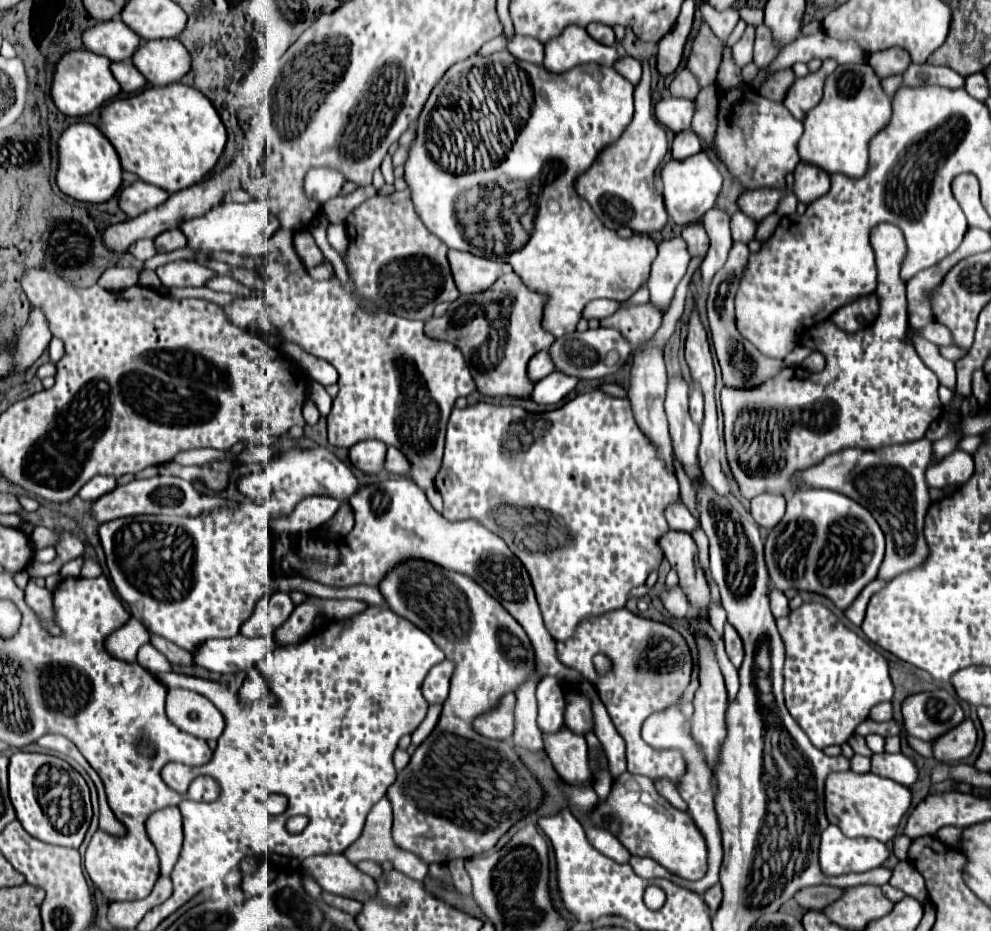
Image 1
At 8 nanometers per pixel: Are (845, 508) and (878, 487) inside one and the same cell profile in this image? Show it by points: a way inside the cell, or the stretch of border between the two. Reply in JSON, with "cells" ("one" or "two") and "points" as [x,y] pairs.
{"cells":"two","points":[[798,487],[828,489],[844,494],[844,496],[864,506],[876,519],[882,532],[885,534],[885,558],[880,566],[878,577],[869,584]]}

